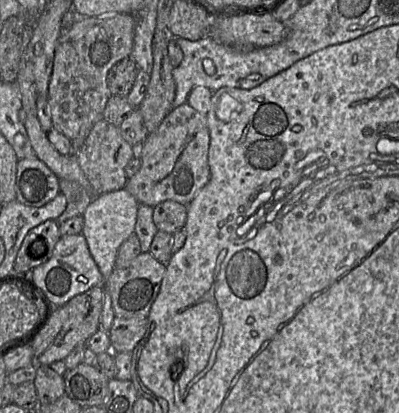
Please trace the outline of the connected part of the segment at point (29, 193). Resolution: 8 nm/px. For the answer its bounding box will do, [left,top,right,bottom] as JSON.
[16,157,59,207]

